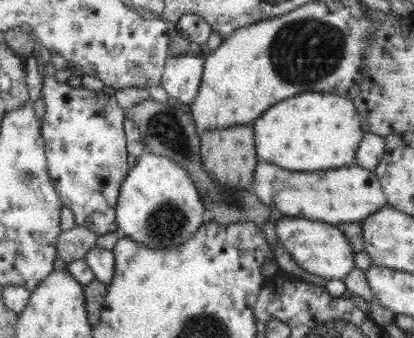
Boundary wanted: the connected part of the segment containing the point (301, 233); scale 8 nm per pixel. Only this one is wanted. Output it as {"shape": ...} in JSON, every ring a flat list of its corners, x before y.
{"shape":[[303,217,279,218,275,225,278,242,283,245,293,261,310,274,325,280,343,280,354,268,354,249,345,234,334,225]]}

